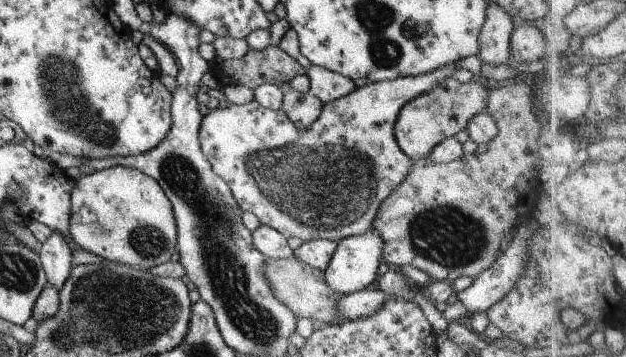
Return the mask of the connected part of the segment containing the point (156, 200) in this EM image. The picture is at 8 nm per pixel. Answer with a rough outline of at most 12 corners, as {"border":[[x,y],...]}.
{"border":[[134,168],[71,186],[77,248],[140,269],[168,262],[176,224]]}

